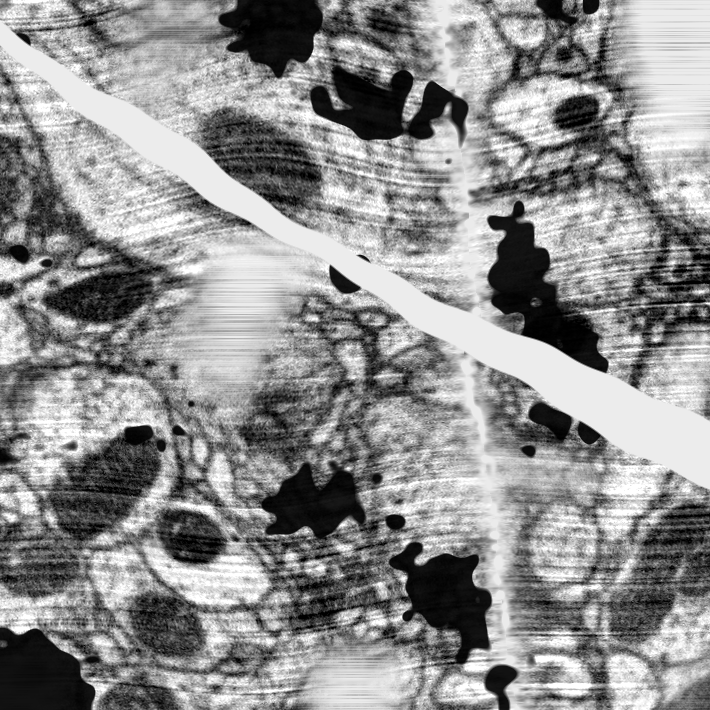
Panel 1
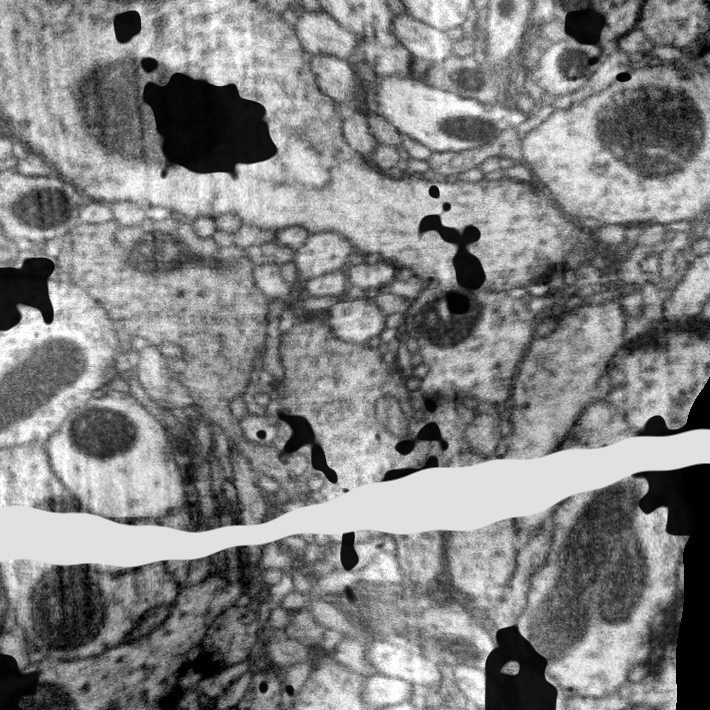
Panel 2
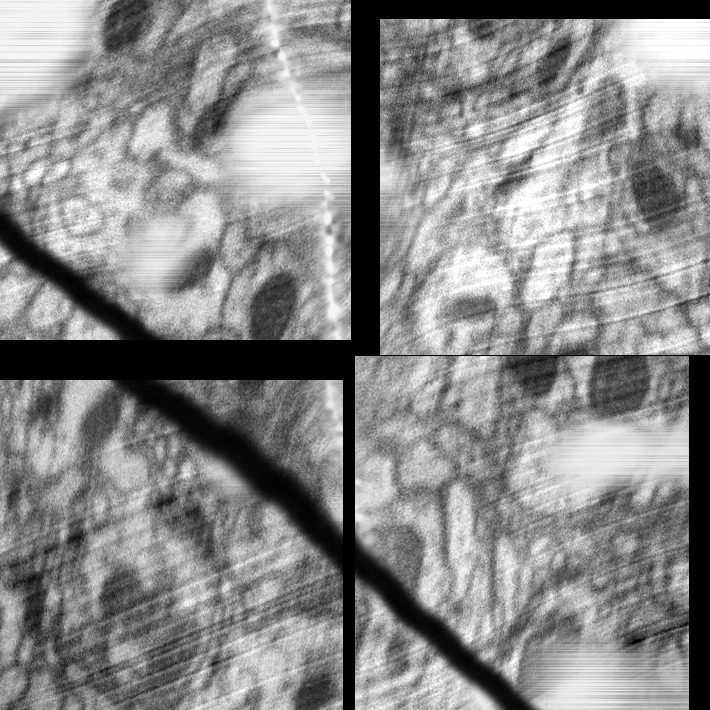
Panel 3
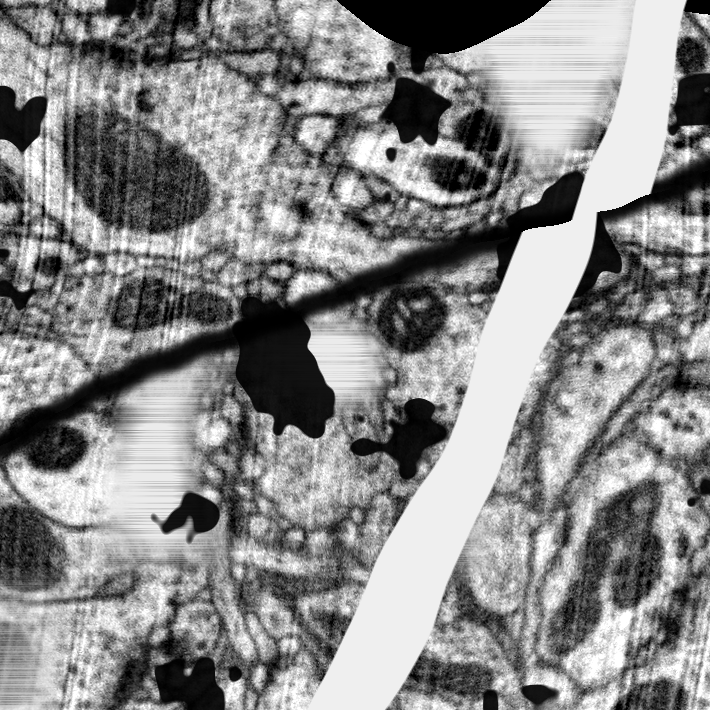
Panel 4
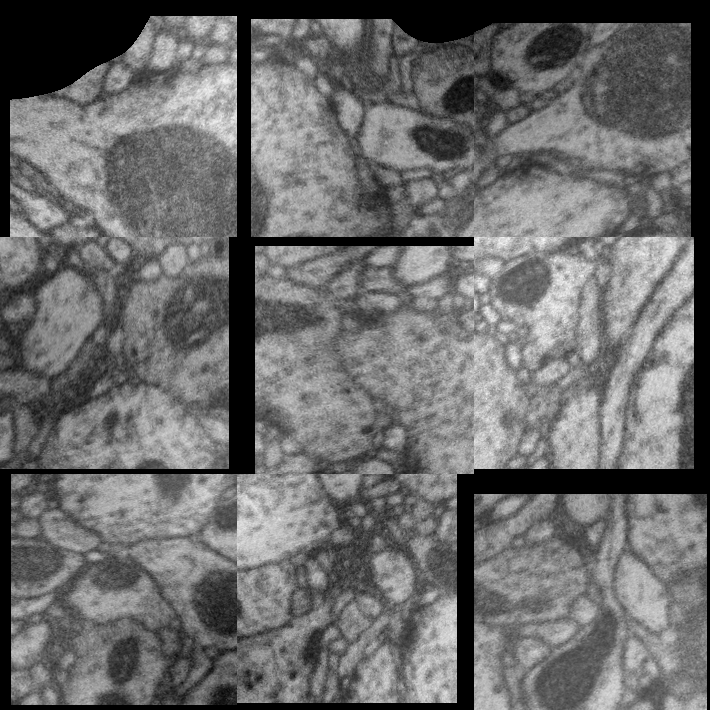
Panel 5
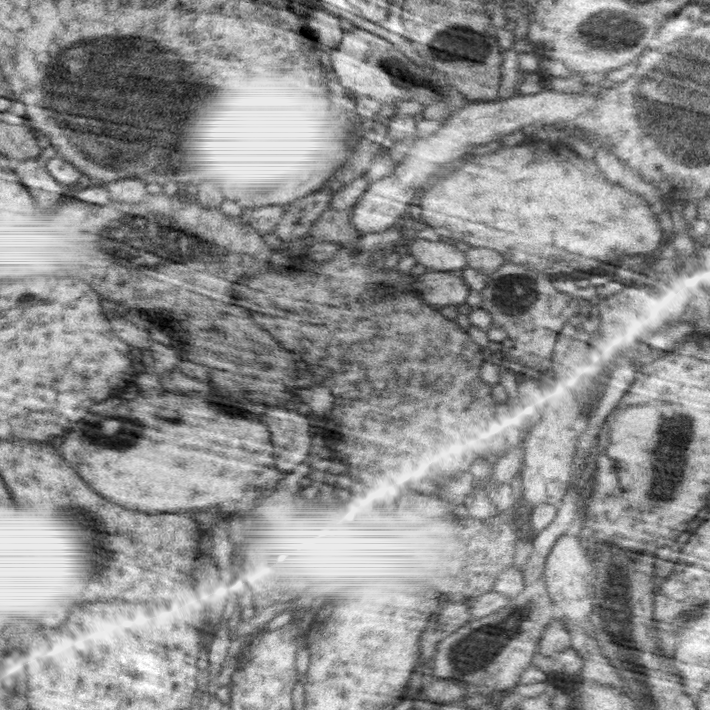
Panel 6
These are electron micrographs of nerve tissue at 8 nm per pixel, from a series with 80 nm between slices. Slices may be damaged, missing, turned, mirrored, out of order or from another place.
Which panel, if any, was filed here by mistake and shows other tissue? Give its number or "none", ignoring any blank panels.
3

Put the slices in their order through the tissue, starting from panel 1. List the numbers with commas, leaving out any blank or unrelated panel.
1, 2, 4, 5, 6

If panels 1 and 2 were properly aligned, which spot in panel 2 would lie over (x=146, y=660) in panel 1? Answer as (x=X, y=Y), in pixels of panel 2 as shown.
(x=44, y=656)

